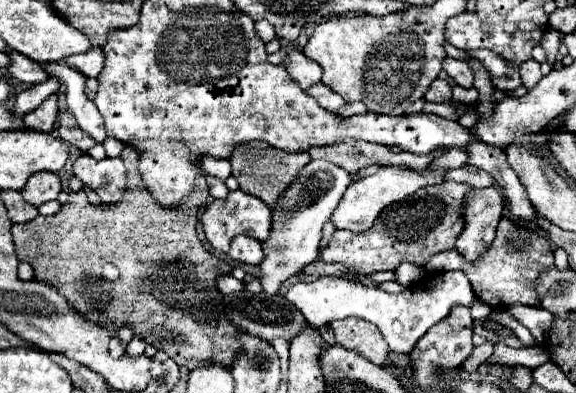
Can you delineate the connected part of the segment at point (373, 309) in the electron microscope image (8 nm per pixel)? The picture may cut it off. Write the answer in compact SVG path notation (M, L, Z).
M460 270L426 276L422 282L410 286L402 294L390 294L380 288L368 288L344 276L322 276L312 284L302 284L302 282L294 284L286 292L286 298L302 312L304 320L314 328L326 326L330 320L338 320L346 316L356 316L374 322L380 328L390 350L400 354L410 354L416 342L436 322L440 322L454 304L466 304L470 308L476 300L466 274Z

